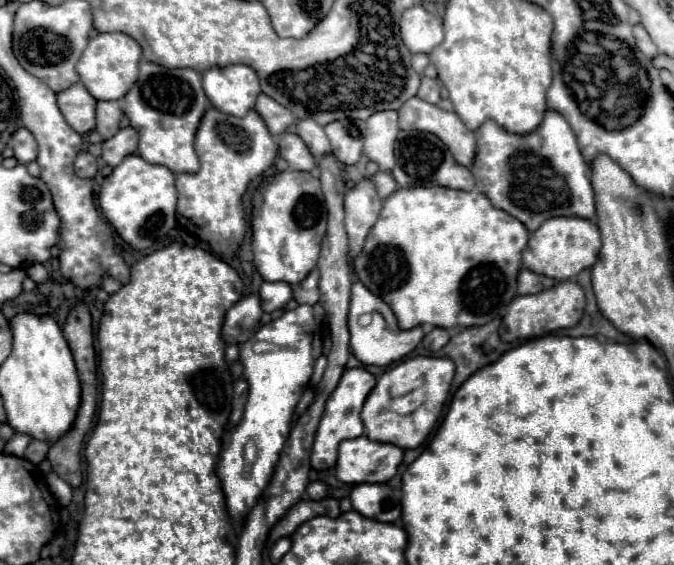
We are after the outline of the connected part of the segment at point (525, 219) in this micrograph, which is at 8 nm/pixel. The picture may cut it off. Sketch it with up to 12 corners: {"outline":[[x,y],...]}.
{"outline":[[547,109],[517,135],[477,131],[475,187],[535,231],[593,219],[589,165]]}

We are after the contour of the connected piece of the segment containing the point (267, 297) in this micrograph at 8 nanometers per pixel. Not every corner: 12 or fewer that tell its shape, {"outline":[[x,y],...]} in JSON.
{"outline":[[265,281],[259,289],[263,311],[291,301],[289,283]]}

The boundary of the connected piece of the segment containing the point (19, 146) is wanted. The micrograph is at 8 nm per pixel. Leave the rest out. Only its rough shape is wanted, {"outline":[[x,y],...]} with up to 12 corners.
{"outline":[[25,127],[11,135],[13,157],[19,163],[35,161],[37,143]]}

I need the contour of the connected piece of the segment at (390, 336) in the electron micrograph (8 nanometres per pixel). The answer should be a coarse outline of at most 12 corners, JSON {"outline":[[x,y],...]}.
{"outline":[[361,281],[351,287],[351,353],[391,365],[425,335],[399,329],[391,307]]}

